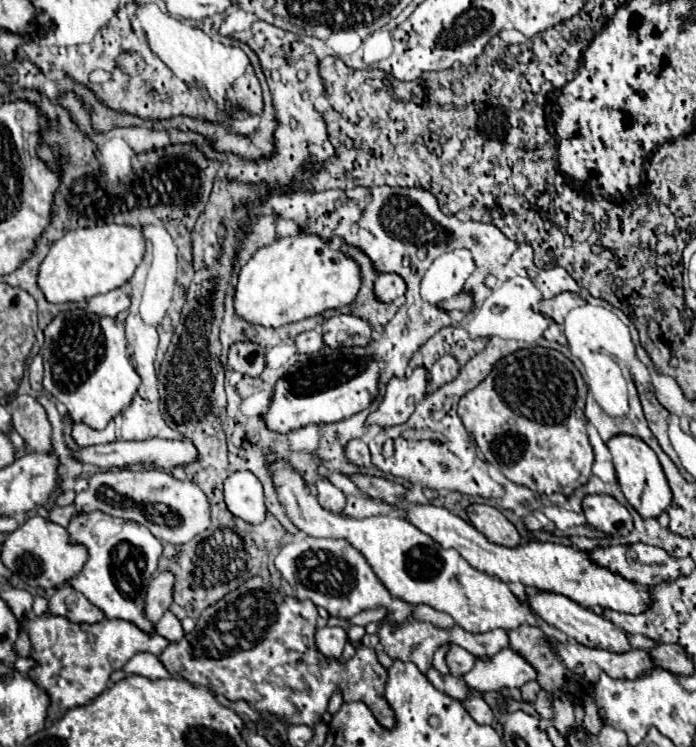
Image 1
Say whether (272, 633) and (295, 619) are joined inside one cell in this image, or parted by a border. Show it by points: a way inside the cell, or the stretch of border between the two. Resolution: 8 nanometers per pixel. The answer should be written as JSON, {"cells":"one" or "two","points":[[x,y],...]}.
{"cells":"one","points":[[287,629]]}

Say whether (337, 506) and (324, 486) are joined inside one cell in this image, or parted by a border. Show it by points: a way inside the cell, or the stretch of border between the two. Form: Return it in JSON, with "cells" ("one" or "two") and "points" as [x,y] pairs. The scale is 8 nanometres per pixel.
{"cells":"one","points":[[335,495]]}

